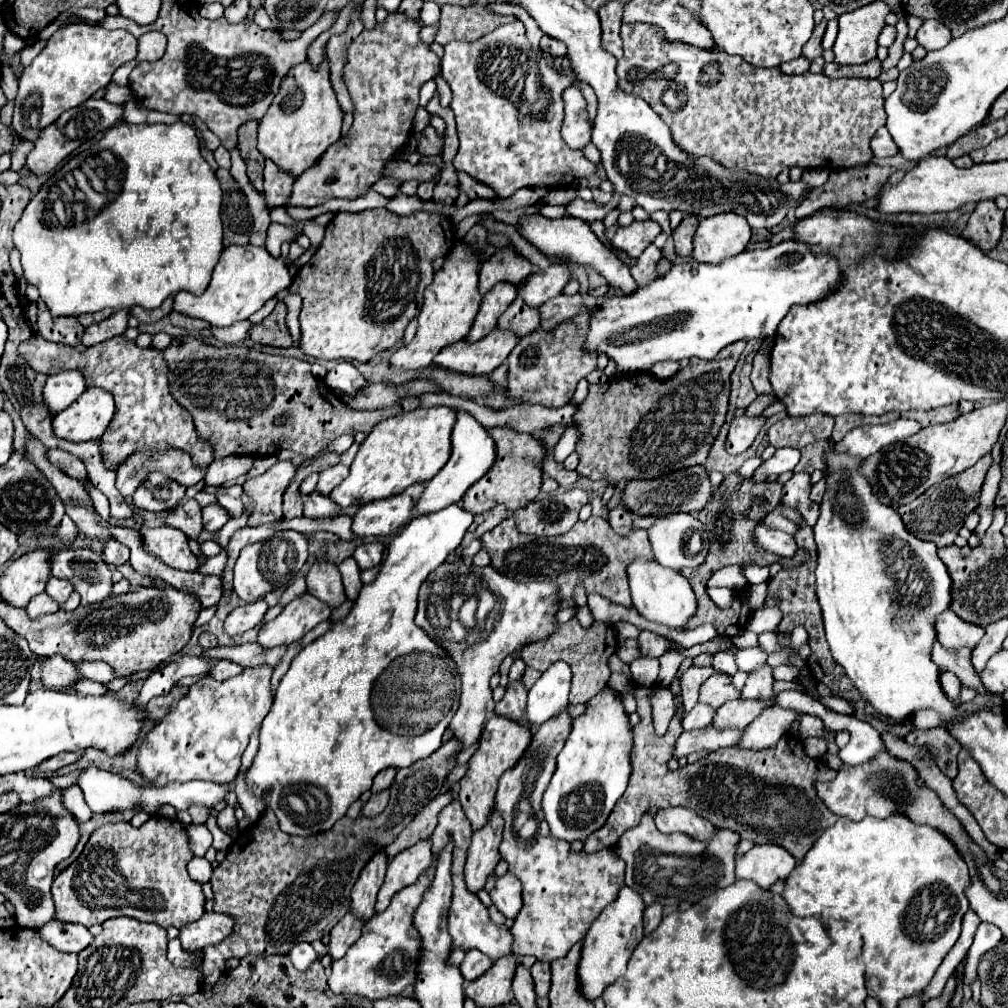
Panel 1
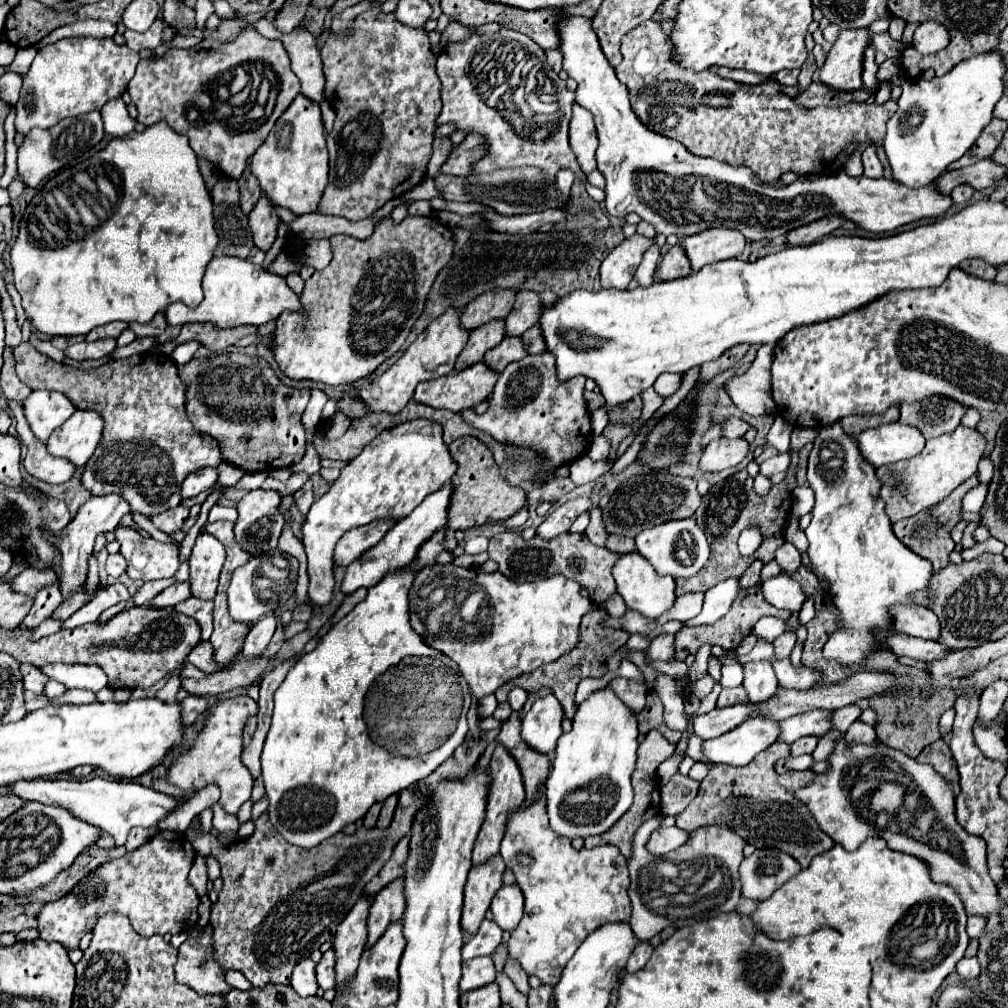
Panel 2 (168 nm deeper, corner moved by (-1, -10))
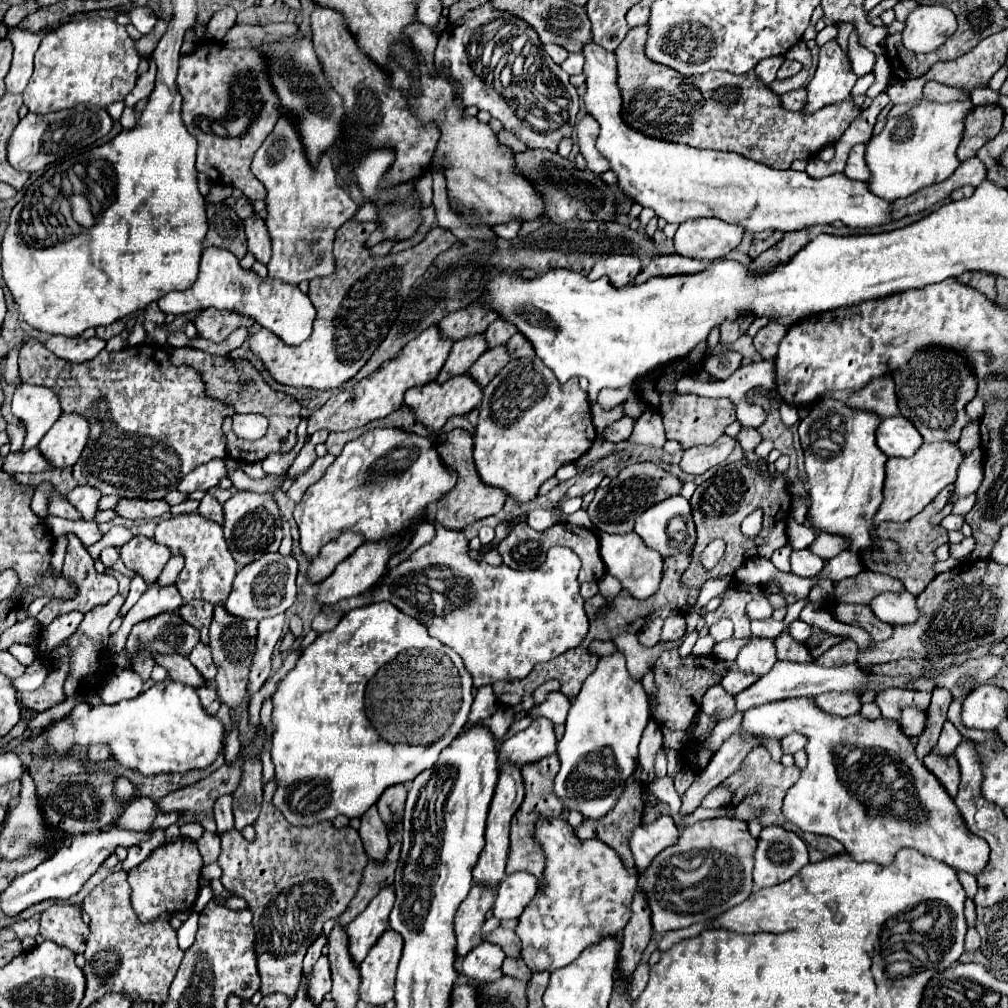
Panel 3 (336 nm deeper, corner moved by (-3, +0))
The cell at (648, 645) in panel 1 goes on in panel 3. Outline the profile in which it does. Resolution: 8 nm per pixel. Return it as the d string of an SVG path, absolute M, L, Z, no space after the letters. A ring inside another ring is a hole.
M672 614L664 620L662 640L680 640L686 634L686 620L682 614Z

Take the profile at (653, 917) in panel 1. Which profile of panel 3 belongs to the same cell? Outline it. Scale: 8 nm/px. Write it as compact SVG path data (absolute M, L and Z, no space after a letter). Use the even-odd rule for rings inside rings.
M642 964L634 970L632 980L630 980L630 1000L632 1002L638 1000L638 994L644 992L646 984L648 984L648 964Z

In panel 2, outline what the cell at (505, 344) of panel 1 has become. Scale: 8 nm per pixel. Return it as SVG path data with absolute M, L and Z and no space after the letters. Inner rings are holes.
M478 362L462 372L450 372L450 376L420 382L414 392L414 400L432 408L460 412L486 400L498 376L500 374L484 362Z

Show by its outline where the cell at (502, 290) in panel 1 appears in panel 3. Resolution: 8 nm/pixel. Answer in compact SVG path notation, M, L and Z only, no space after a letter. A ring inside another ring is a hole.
M478 334L478 338L464 338L462 342L454 342L436 382L446 382L454 376L466 374L466 370L470 370L470 366L482 356L482 352L486 352L486 342L482 342L482 334Z

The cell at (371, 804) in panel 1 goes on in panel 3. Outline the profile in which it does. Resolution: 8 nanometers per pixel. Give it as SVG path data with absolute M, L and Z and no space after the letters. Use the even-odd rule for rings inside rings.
M398 784L398 786L390 786L382 798L378 800L378 812L382 816L382 820L390 826L402 820L404 814L404 802L406 802L406 794L408 794L408 784Z

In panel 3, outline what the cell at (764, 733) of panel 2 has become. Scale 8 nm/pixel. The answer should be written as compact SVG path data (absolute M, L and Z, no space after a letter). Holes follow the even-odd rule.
M792 698L786 702L770 702L746 710L742 730L764 738L778 738L790 732L798 732L808 738L804 748L808 757L806 770L800 774L798 782L790 788L792 792L786 794L786 804L782 806L782 810L786 818L790 818L790 822L800 826L804 832L830 836L842 842L846 854L850 854L852 860L890 864L900 848L914 848L924 856L940 860L972 876L978 876L980 870L986 868L988 842L974 836L966 828L950 794L942 790L942 784L934 778L934 774L930 774L930 770L926 770L924 764L916 758L914 742L902 734L898 720L888 720L888 718L868 720L860 714L848 718L830 716L824 714L814 704L812 698ZM886 766L894 768L894 776L892 774L888 776L884 772ZM862 784L868 784L866 794L858 794L858 788Z

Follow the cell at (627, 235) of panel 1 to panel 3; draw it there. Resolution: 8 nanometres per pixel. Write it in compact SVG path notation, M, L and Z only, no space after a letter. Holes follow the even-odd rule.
M616 254L616 256L606 256L606 258L598 260L592 266L588 278L596 280L602 276L608 276L612 286L622 288L622 286L630 284L638 272L640 272L640 260L638 258L628 256L628 254Z

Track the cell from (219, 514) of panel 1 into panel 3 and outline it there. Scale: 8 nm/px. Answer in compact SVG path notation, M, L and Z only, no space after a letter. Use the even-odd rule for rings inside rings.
M196 512L182 514L182 516L166 516L158 522L154 530L154 540L166 546L172 556L176 554L184 556L184 568L176 578L176 588L182 596L182 604L188 604L192 600L204 600L210 602L212 606L218 606L226 602L238 566L226 546L220 524L206 520Z

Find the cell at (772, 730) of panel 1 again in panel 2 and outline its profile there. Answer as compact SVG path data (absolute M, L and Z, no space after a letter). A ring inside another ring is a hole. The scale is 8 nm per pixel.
M810 710L780 722L780 742L792 744L802 736L822 736L832 728L828 710Z

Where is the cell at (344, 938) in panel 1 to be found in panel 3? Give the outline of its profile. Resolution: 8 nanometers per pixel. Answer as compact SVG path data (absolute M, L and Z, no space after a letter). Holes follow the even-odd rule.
M320 956L318 962L314 964L314 968L308 974L306 994L316 1006L320 1006L322 1000L324 1000L324 994L330 992L330 986L332 986L332 982L330 982L330 966L326 962L326 956Z

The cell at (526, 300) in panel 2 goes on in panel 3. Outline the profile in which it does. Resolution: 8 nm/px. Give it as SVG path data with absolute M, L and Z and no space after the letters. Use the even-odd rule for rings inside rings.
M494 320L488 330L484 332L484 338L488 342L488 348L496 348L500 344L506 344L510 340L510 336L514 334L514 326L510 326L508 322L502 322L502 320Z

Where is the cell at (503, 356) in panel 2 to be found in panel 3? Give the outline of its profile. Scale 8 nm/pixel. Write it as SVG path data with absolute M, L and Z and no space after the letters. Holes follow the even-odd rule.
M500 346L498 350L486 350L468 370L468 376L484 388L496 374L510 362L510 356L506 356L506 346Z

